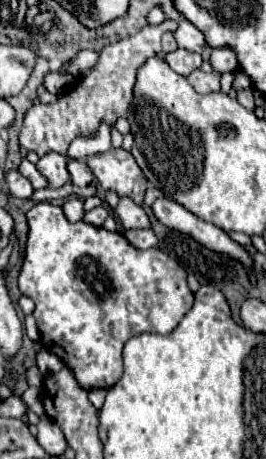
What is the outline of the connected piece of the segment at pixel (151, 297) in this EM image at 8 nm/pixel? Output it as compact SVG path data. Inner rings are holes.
M38 203L28 211L30 235L26 257L18 277L22 295L36 303L34 319L44 347L70 367L86 391L108 389L122 377L122 349L126 341L140 333L170 333L192 309L194 295L186 281L186 271L160 249L140 251L122 233L110 233L84 221L70 223L62 207Z

